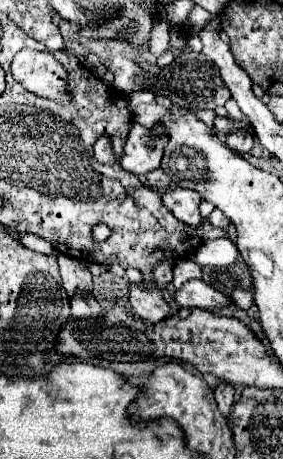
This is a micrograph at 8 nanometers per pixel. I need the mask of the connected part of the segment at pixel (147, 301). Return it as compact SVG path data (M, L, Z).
M130 286L128 296L134 308L134 314L142 318L142 322L154 324L154 322L162 322L162 318L170 318L170 306L166 304L160 288Z

